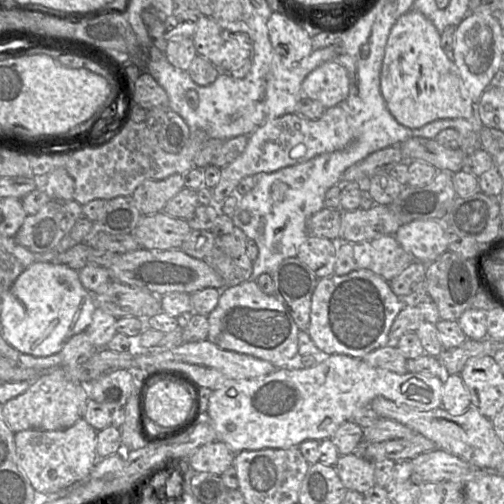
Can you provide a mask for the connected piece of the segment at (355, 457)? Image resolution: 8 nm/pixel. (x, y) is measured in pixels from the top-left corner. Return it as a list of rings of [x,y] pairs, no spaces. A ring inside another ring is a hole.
[[[357,453],[340,456],[334,467],[348,490],[363,494],[376,485],[373,461]]]

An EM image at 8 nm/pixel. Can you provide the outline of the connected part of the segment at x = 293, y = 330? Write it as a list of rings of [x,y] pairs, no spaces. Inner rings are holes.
[[[255,280],[221,290],[215,309],[207,316],[207,340],[218,347],[250,355],[272,363],[277,369],[300,369],[298,336],[300,329],[288,307],[280,298],[264,293]]]

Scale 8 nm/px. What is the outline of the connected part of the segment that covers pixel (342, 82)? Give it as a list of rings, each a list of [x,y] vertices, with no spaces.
[[[327,61],[310,72],[302,83],[303,97],[320,102],[325,108],[340,104],[349,93],[346,68],[337,61]]]

